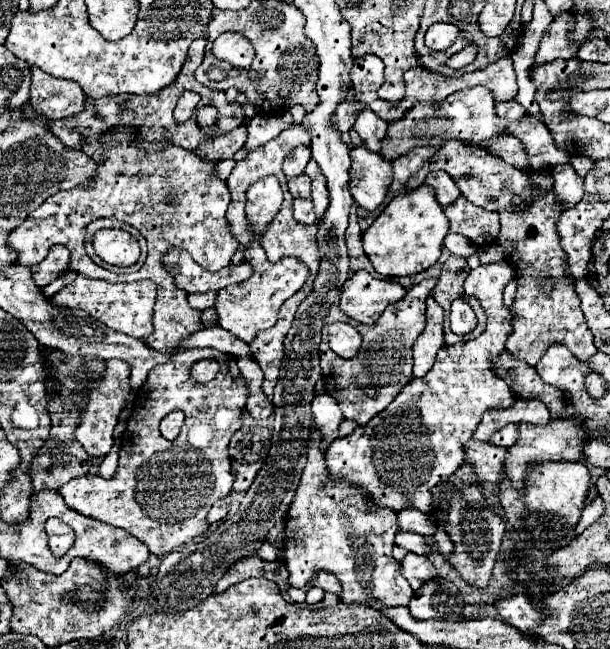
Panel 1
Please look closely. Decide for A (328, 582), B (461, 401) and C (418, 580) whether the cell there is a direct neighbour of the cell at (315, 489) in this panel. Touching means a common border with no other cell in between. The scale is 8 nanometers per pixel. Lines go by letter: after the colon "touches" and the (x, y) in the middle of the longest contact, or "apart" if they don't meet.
A: touches (330, 573)
B: touches (355, 487)
C: touches (405, 578)

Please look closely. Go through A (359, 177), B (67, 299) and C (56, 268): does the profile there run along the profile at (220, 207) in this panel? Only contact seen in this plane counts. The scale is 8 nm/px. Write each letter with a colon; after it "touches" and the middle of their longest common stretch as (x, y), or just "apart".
A: apart
B: touches (154, 303)
C: touches (48, 252)

